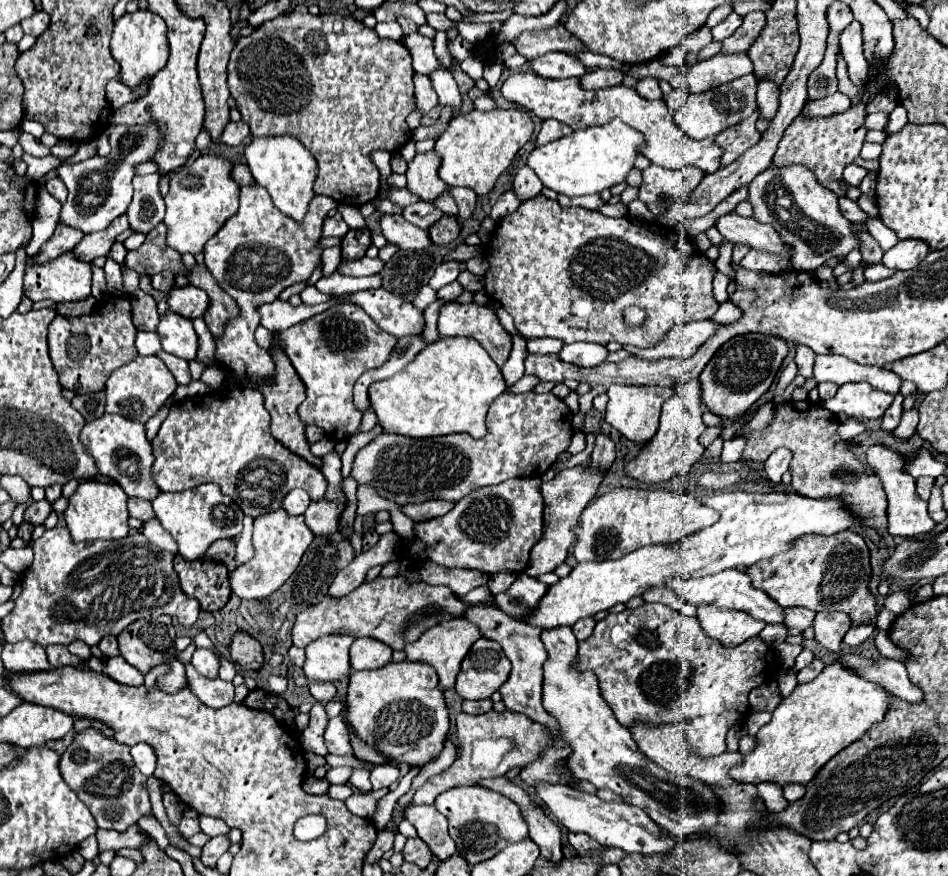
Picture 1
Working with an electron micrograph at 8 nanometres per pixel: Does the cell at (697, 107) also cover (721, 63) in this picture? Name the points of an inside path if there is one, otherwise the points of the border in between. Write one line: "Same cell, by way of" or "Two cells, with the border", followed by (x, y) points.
Two cells, with the border (691, 94), (707, 92), (708, 90), (718, 88), (722, 84), (737, 80), (746, 74), (754, 73)

